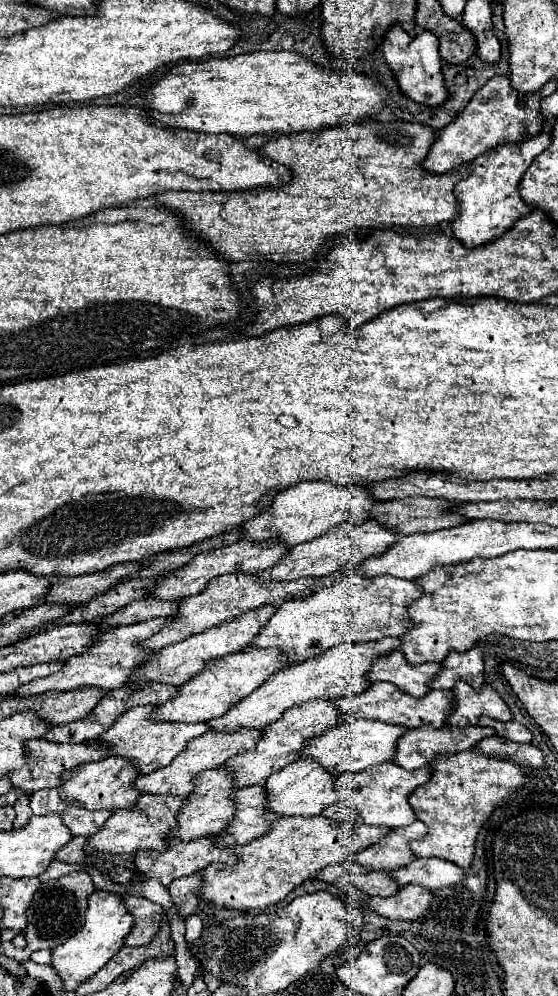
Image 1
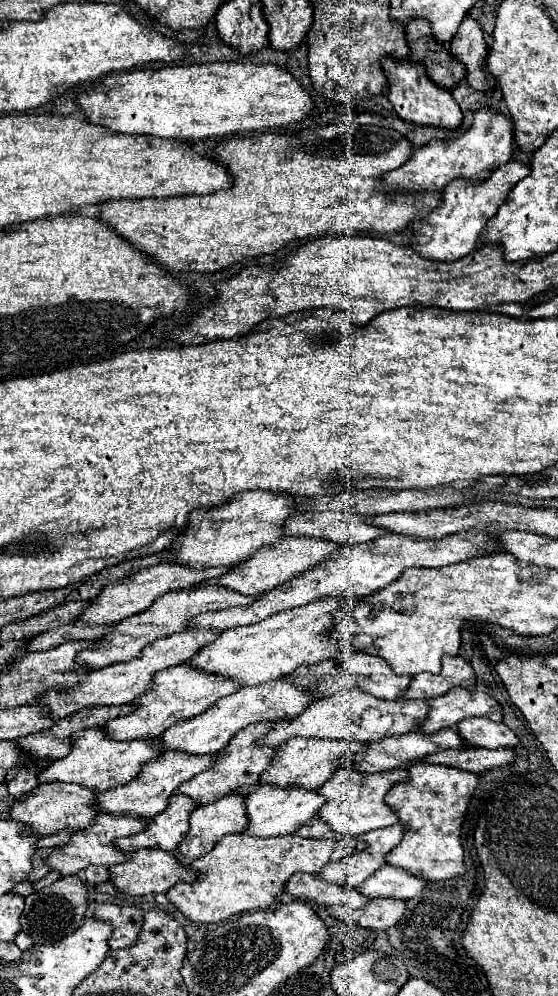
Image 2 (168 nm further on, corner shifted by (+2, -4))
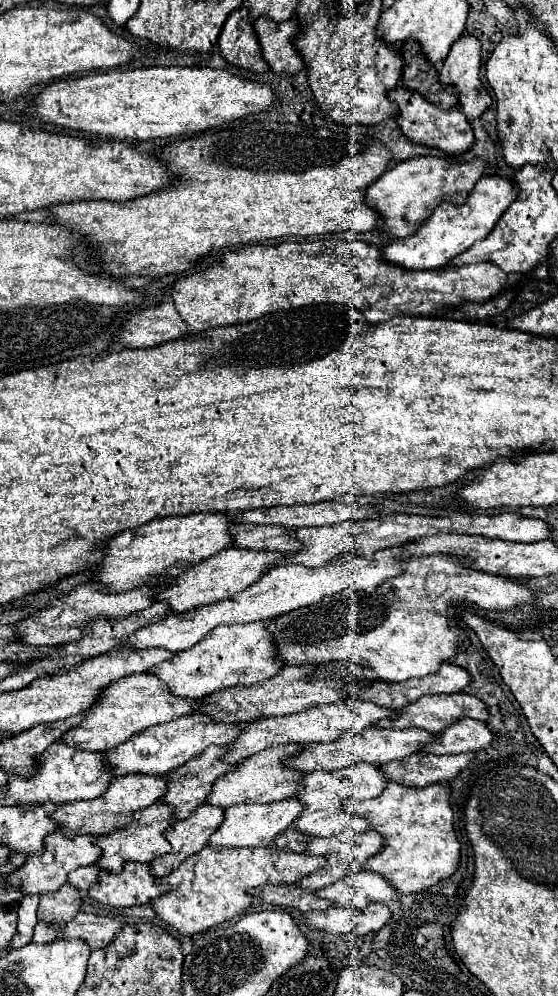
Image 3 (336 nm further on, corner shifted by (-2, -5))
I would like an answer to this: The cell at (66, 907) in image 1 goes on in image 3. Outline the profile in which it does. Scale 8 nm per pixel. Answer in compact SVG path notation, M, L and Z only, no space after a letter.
M66 883L58 891L44 893L40 897L38 921L66 927L66 923L70 923L78 915L80 905L82 905L80 891L76 891L76 887Z

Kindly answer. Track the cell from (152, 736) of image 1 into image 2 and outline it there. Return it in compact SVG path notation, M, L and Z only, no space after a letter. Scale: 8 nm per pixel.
M90 728L84 732L76 732L72 736L72 750L66 758L56 760L52 766L38 772L38 782L74 782L86 786L94 792L104 792L122 784L128 784L136 778L140 768L152 758L160 756L160 744L156 740L128 740L114 742L100 728Z

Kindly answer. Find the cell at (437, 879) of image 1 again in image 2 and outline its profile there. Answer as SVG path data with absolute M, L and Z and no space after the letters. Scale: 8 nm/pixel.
M384 866L376 870L364 884L360 886L346 886L348 890L356 890L368 900L372 898L398 898L398 900L408 900L424 890L428 882L422 878L412 876L410 872L404 872L402 868L392 868Z

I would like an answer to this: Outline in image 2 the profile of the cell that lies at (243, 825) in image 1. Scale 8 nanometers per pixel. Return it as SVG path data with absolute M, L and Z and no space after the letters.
M224 796L212 804L206 806L198 806L192 814L190 814L190 830L186 834L186 838L178 844L178 848L174 850L176 856L180 856L182 864L190 864L196 858L204 856L208 850L214 848L214 844L226 836L226 834L238 834L240 830L244 830L248 824L248 816L246 816L246 808L244 808L244 796Z

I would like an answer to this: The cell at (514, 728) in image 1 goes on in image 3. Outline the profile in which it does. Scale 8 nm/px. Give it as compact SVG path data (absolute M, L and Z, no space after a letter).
M460 719L452 727L440 733L440 741L436 745L428 745L428 753L468 753L490 747L496 741L496 733L484 723L476 719Z

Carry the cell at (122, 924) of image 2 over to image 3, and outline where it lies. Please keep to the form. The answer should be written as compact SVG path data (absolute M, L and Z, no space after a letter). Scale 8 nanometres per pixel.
M78 913L72 919L72 923L68 923L64 927L62 937L66 937L66 939L80 937L90 943L90 949L104 949L114 941L116 933L120 933L122 927L124 927L124 923L114 917L94 915L94 913Z

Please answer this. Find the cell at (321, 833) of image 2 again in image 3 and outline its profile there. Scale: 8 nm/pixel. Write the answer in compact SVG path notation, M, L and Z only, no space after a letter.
M286 829L286 833L280 833L280 837L276 837L276 847L280 849L290 849L296 853L304 853L308 843L312 837L308 837L306 833L298 833L298 829Z

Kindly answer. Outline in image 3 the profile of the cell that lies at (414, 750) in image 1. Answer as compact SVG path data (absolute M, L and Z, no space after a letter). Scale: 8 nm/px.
M374 727L374 729L364 729L364 733L356 735L356 733L344 733L344 737L338 737L332 743L310 743L300 755L292 757L286 761L288 767L296 767L300 771L336 771L354 763L372 763L372 765L384 765L388 761L394 759L402 759L408 757L412 753L418 753L420 749L424 749L426 745L434 743L436 735L424 729L382 729L382 727Z

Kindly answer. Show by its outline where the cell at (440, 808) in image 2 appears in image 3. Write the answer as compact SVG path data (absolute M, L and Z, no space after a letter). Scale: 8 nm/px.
M390 781L386 789L368 801L344 801L346 813L364 815L374 831L386 837L380 855L364 863L366 871L382 873L392 881L400 893L414 893L436 885L440 879L450 877L460 863L460 843L452 823L452 789L448 783L432 783L426 787L406 787Z

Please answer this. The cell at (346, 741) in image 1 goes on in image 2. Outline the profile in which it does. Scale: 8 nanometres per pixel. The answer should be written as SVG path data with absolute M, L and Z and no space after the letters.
M292 738L286 744L280 744L276 748L276 756L272 758L272 764L266 772L262 772L260 780L250 786L250 788L238 788L232 790L232 794L240 794L246 796L252 790L264 786L264 784L272 784L278 788L286 788L286 786L298 786L298 788L306 788L306 790L316 790L320 788L328 776L332 776L332 772L338 768L336 760L342 756L348 756L350 752L362 752L364 744L362 742L346 742L346 740L322 740L322 738Z

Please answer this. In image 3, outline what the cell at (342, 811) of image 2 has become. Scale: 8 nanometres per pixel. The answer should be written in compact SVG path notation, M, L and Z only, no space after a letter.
M360 763L360 765L350 765L348 769L340 771L316 771L316 773L306 773L302 781L302 789L296 793L296 797L306 805L304 813L296 819L294 829L312 835L312 837L332 837L344 829L354 829L354 831L366 831L368 821L360 815L350 815L342 809L342 797L354 797L354 799L372 799L384 791L388 785L388 777L380 771L380 767L370 765L370 763Z

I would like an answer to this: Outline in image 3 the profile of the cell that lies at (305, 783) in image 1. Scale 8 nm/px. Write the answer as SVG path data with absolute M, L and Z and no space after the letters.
M284 799L276 803L240 803L226 809L226 819L216 833L210 837L210 847L268 847L284 833L304 811L300 799Z

